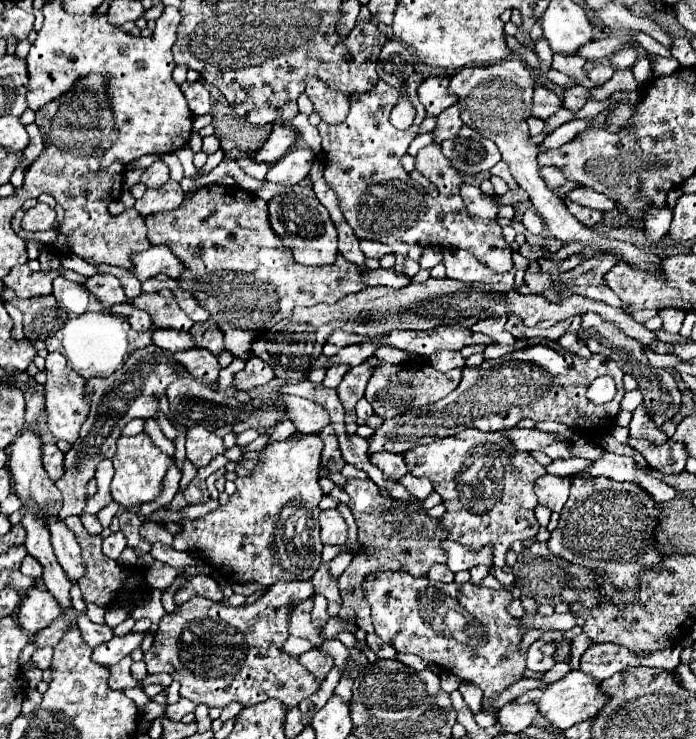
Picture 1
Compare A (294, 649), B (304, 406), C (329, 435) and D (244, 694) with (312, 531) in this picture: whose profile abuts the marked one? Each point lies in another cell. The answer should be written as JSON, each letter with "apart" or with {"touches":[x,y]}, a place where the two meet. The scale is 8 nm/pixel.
{"A":"apart","B":{"touches":[309,431]},"C":{"touches":[321,449]},"D":{"touches":[289,580]}}

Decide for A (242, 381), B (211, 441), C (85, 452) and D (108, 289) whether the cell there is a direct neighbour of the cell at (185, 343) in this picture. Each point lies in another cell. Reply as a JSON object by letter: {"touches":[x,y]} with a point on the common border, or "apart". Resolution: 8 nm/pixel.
{"A":"apart","B":"apart","C":{"touches":[162,349]},"D":"apart"}

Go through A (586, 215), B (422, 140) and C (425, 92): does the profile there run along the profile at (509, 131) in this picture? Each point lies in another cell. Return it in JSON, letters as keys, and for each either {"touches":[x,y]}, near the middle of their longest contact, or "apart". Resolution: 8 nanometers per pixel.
{"A":{"touches":[573,214]},"B":"apart","C":{"touches":[452,91]}}

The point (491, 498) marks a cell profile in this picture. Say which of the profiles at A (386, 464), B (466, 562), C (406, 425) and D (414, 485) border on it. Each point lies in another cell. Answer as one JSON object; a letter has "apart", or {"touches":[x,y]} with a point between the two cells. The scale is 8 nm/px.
{"A":{"touches":[405,463]},"B":{"touches":[475,548]},"C":{"touches":[476,427]},"D":{"touches":[422,477]}}

